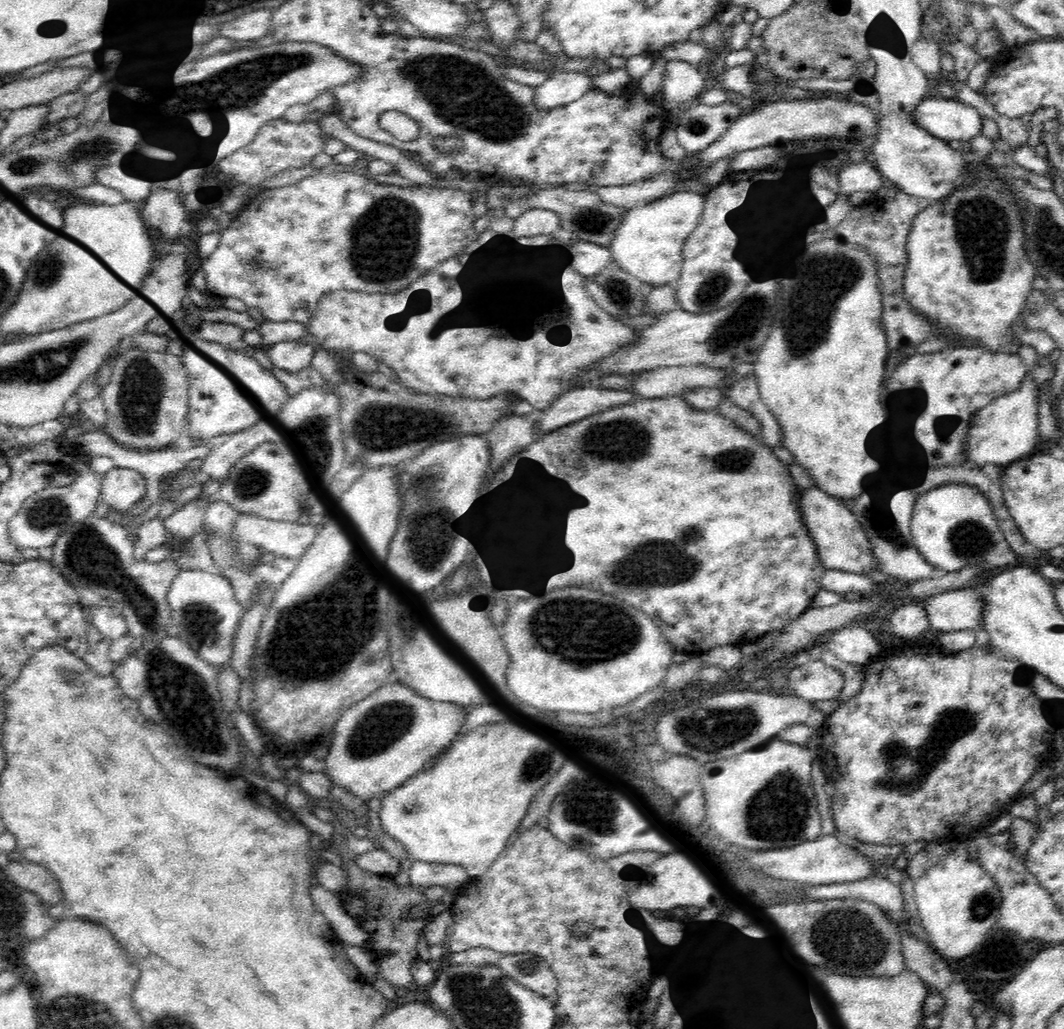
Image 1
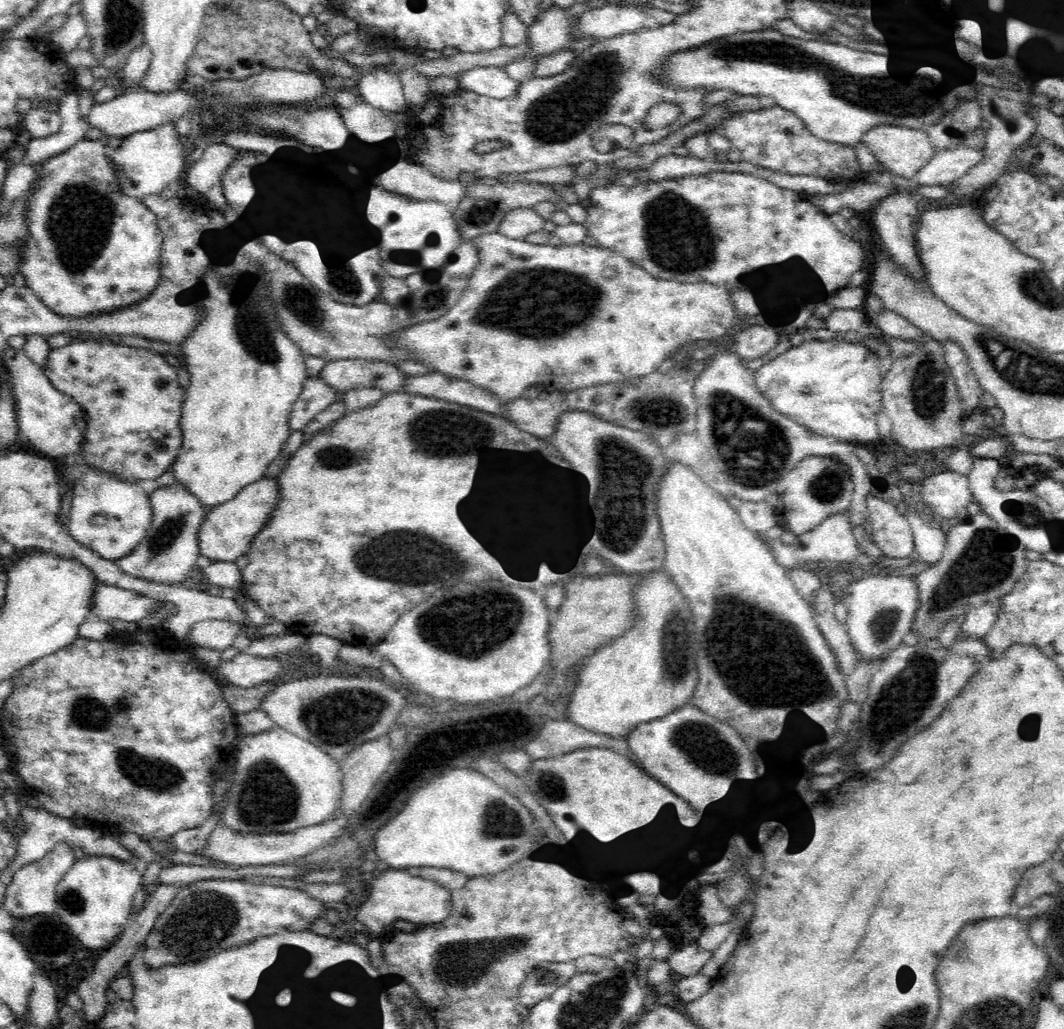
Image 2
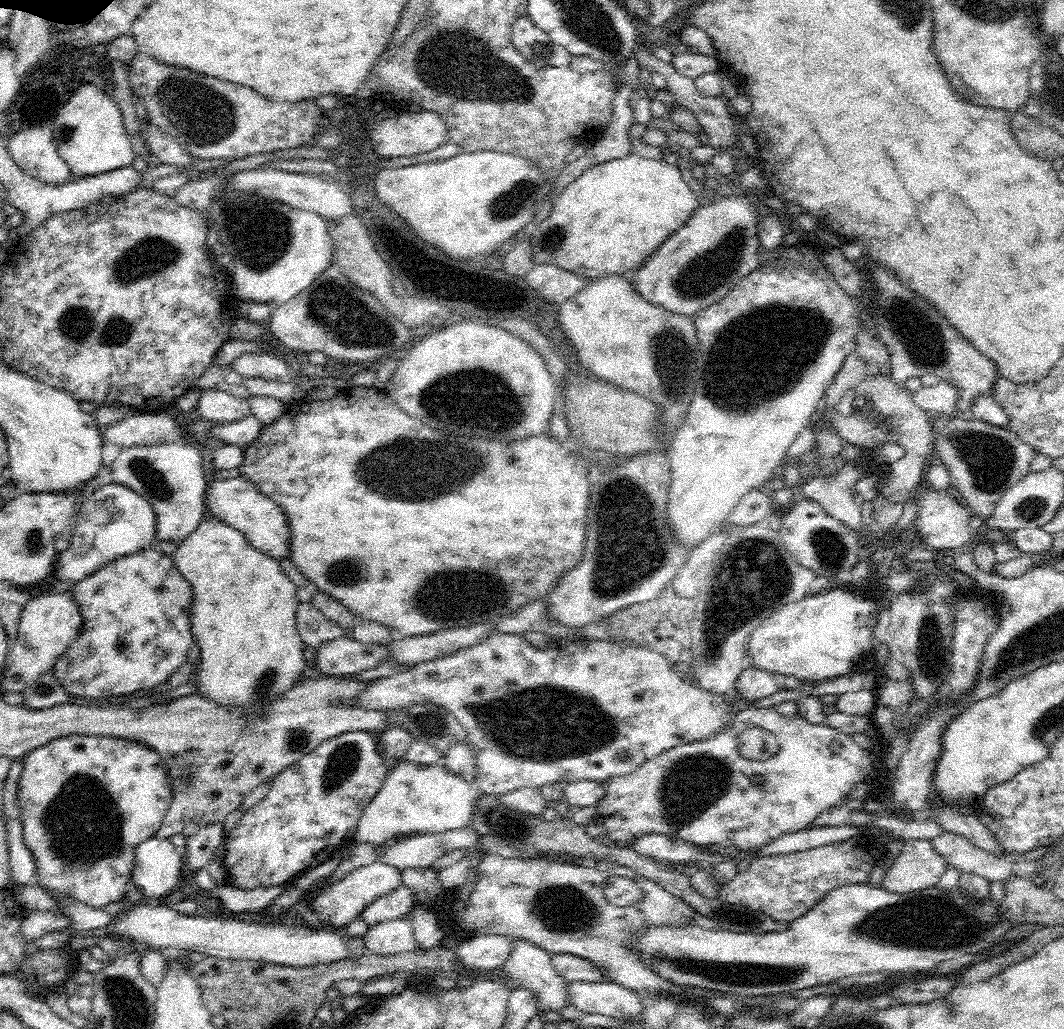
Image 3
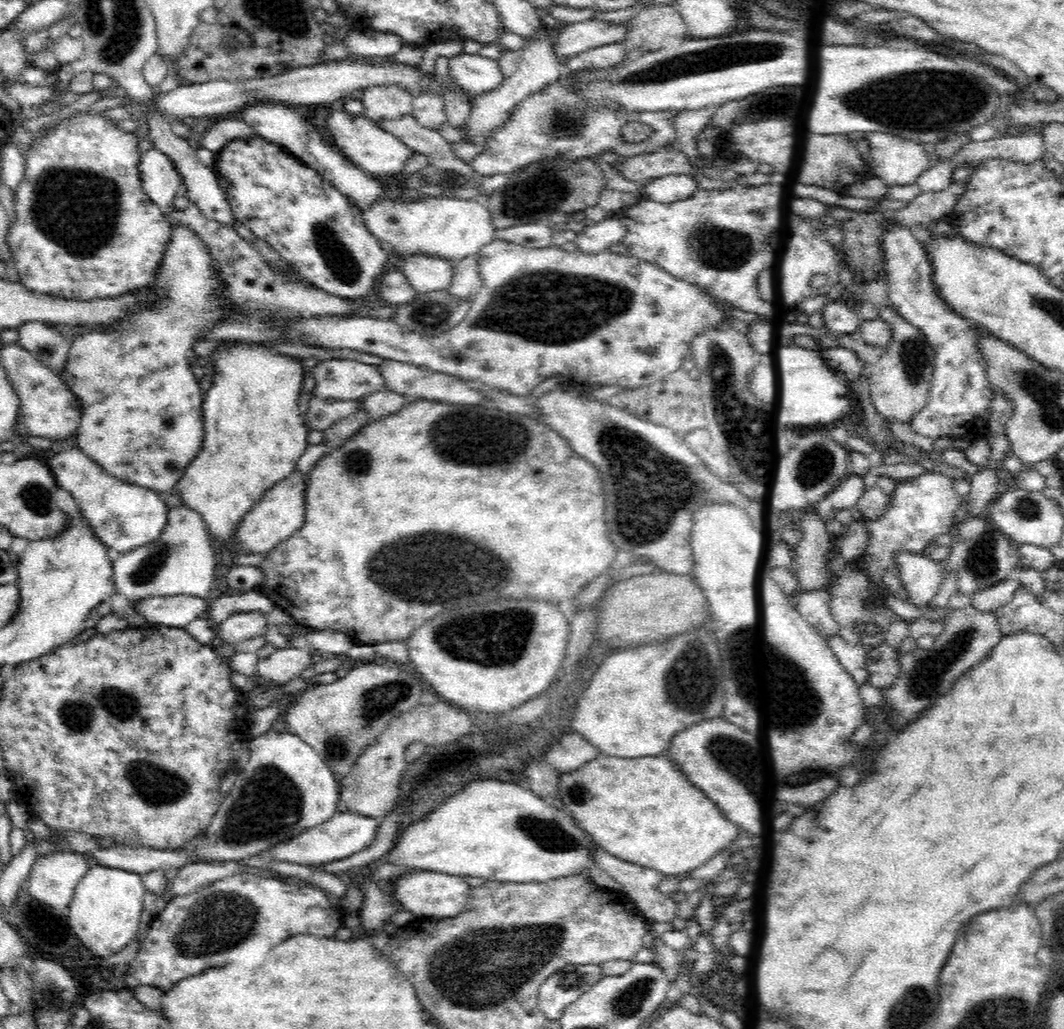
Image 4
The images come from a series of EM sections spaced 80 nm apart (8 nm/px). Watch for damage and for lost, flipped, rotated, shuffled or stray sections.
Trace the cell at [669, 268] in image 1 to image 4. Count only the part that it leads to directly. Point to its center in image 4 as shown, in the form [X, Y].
[454, 228]

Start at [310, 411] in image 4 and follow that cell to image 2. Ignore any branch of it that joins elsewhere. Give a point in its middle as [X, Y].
[316, 395]

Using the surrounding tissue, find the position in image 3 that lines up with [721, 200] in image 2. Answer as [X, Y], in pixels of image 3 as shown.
[726, 825]

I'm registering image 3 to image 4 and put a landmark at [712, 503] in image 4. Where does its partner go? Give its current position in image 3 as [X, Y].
[697, 524]

